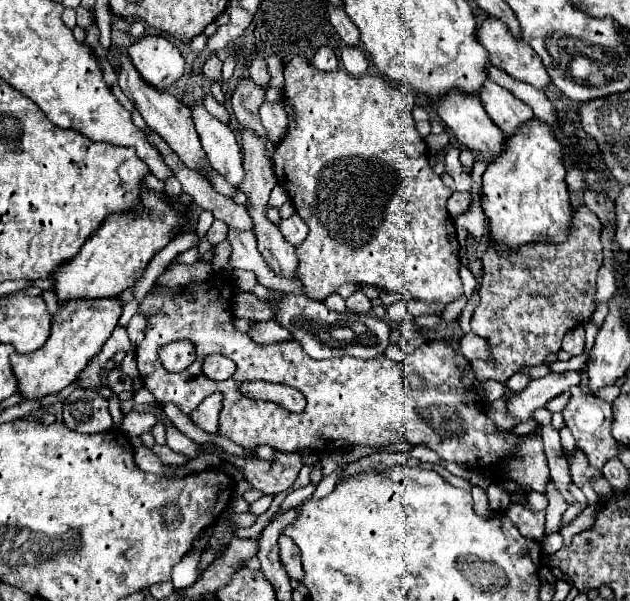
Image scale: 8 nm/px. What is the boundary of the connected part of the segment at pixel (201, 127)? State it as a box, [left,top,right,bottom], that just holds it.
[191,102,245,188]

